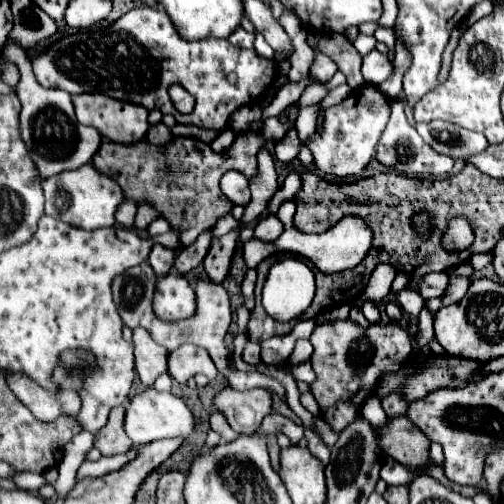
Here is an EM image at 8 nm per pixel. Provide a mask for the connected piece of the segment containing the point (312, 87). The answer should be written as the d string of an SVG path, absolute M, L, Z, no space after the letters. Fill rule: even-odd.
M310 77L310 85L304 89L302 97L298 99L298 107L302 109L302 107L308 107L308 105L314 105L314 103L320 102L327 95L328 90L325 84Z

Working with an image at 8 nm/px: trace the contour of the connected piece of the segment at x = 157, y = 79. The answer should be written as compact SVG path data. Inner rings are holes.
M148 5L128 11L114 25L110 25L106 29L94 29L94 31L86 31L86 33L78 31L78 33L58 39L44 55L40 55L32 61L32 67L34 67L38 81L44 87L62 89L70 95L102 93L102 95L114 97L118 101L130 101L134 105L142 105L148 111L160 109L164 115L166 113L174 115L176 121L182 125L198 125L198 127L214 129L214 131L222 131L228 125L228 119L236 109L256 101L260 95L264 95L272 87L272 83L276 79L274 61L266 61L264 57L258 57L258 53L254 53L254 49L238 49L238 47L230 45L226 39L214 39L214 37L200 39L200 41L184 41L176 33L168 15L162 9L154 9ZM174 83L182 85L196 99L194 111L190 115L180 115L176 111L176 107L172 105L168 87Z

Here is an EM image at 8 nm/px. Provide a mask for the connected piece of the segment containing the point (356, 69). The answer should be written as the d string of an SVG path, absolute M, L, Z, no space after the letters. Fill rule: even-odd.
M340 33L324 35L318 41L318 51L328 55L338 65L338 71L342 71L346 75L346 83L352 89L358 89L366 83L366 81L362 81L362 73L360 73L362 57L356 53L352 43L344 35L340 35Z

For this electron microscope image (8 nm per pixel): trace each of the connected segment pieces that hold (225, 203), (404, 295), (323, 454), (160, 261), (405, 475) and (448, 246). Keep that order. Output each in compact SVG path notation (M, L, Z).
M296 103L284 109L288 121L282 123L280 117L268 117L260 133L244 133L234 139L234 143L222 151L214 153L210 145L192 137L174 137L170 149L154 149L148 143L138 145L120 145L120 143L102 143L98 153L94 155L94 167L112 177L134 201L150 201L162 217L166 217L172 227L182 229L182 243L190 245L194 237L198 237L204 229L214 227L216 219L224 213L230 213L232 201L220 189L220 177L226 171L240 171L248 179L258 173L256 153L262 149L266 141L276 141L286 135L286 131L294 129L298 109Z
M402 289L396 297L398 297L400 307L402 307L410 317L416 317L416 319L418 319L418 315L420 315L420 311L422 311L422 307L424 307L422 295L416 293L416 291L406 291L406 289Z
M305 429L305 436L308 441L308 449L310 453L319 459L325 466L331 461L330 449L327 448L320 439L310 431L310 429Z
M154 243L148 255L148 263L158 277L166 277L166 273L170 273L170 269L174 267L174 259L176 259L176 253L160 243Z
M390 456L384 459L384 467L380 471L380 477L386 481L388 485L401 485L410 483L414 479L414 475L399 462L394 461Z
M454 217L448 221L442 236L442 246L449 252L468 249L474 241L473 229L464 217Z

